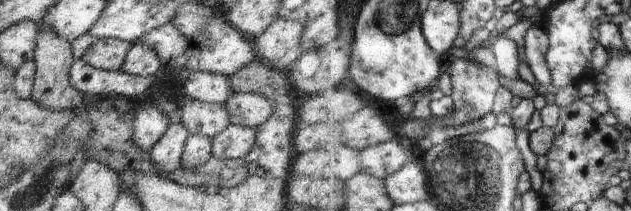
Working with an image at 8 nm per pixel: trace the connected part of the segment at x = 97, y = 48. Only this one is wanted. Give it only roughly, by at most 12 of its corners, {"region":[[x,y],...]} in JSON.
{"region":[[97,39],[81,59],[97,69],[120,71],[131,45]]}

